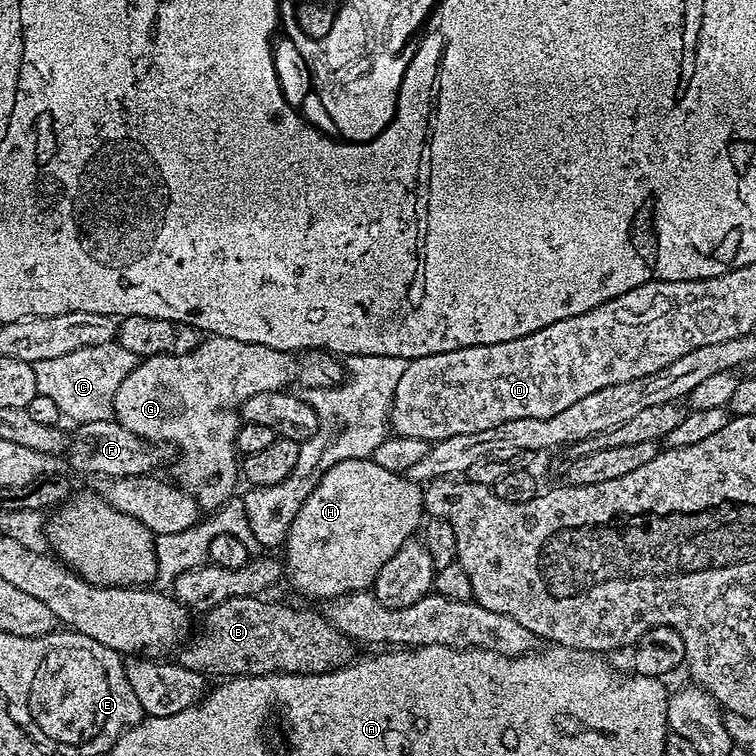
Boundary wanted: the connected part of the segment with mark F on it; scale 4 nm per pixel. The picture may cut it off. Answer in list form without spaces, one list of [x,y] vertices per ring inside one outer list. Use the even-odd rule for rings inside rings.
[[[115,418],[81,424],[75,429],[70,440],[72,464],[80,472],[89,472],[92,476],[147,476],[157,471],[163,460],[171,461],[173,449],[166,444],[154,444],[152,441],[126,430]]]

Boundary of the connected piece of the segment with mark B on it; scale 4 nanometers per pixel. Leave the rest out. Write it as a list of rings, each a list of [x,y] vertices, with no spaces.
[[[231,596],[218,606],[203,613],[204,625],[200,633],[193,635],[179,649],[178,663],[195,672],[201,672],[206,678],[231,678],[233,676],[273,676],[275,672],[286,674],[318,674],[332,672],[352,663],[354,642],[343,636],[328,621],[327,615],[316,612],[303,612],[300,608],[291,608],[288,604],[275,604],[260,596]]]

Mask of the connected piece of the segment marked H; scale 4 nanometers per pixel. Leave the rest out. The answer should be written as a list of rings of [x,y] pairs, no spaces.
[[[348,457],[334,463],[325,469],[306,502],[302,502],[302,508],[298,510],[282,545],[283,551],[288,551],[287,579],[292,579],[293,586],[302,595],[321,602],[371,589],[382,566],[386,566],[401,546],[421,531],[425,516],[423,487],[407,475],[385,470],[369,457]]]

